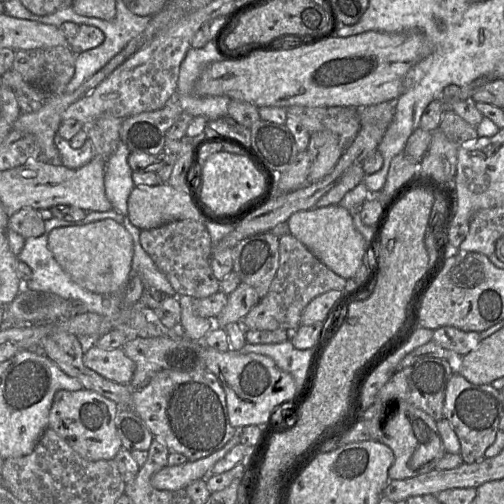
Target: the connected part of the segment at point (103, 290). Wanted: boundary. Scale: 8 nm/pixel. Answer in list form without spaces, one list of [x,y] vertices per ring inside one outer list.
[[[105,219],[81,226],[53,229],[48,249],[61,269],[79,286],[97,294],[122,293],[130,279],[133,238],[115,220]]]

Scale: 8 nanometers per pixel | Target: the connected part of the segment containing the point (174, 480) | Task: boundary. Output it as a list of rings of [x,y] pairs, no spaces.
[[[236,430],[227,444],[211,455],[196,461],[188,460],[180,465],[166,465],[152,476],[151,484],[159,490],[178,490],[186,488],[195,480],[207,479],[215,463],[239,443],[241,443],[240,430]]]

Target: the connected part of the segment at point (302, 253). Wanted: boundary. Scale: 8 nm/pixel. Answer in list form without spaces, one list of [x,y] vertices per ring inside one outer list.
[[[291,233],[279,237],[279,266],[268,293],[242,320],[246,330],[298,329],[306,306],[317,296],[331,290],[344,291],[346,279],[325,266]]]

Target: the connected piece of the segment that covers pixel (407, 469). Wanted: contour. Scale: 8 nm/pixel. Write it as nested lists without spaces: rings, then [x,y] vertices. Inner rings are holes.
[[[391,398],[382,404],[379,441],[390,447],[394,453],[394,462],[388,470],[390,480],[412,478],[435,469],[446,453],[436,422],[423,410],[406,401]],[[386,416],[392,417],[387,418],[387,423],[382,421]]]

